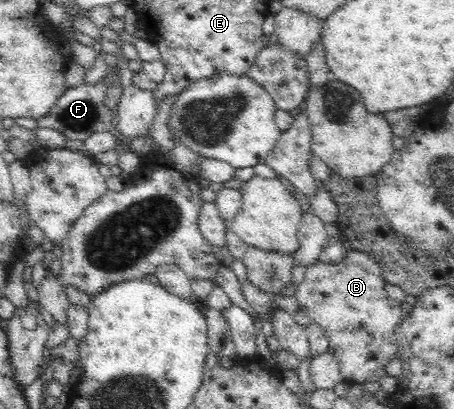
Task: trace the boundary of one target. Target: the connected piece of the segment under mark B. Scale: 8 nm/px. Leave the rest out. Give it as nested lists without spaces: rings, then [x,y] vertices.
[[[351,251],[341,263],[314,263],[304,272],[295,298],[298,310],[304,311],[318,324],[328,339],[328,353],[332,353],[343,382],[378,382],[388,375],[386,366],[392,358],[401,360],[397,328],[406,317],[401,304],[389,298],[380,265],[368,255]]]

